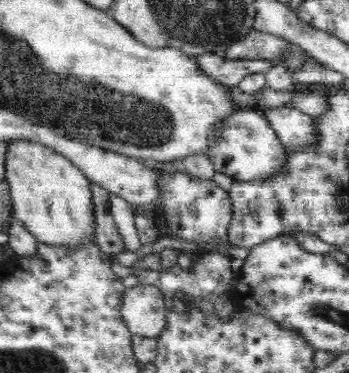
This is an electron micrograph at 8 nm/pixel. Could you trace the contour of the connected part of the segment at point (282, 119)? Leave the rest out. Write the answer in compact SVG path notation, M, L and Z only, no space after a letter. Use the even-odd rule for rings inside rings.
M276 107L264 111L264 115L285 147L298 148L303 144L318 143L314 118L298 108Z

